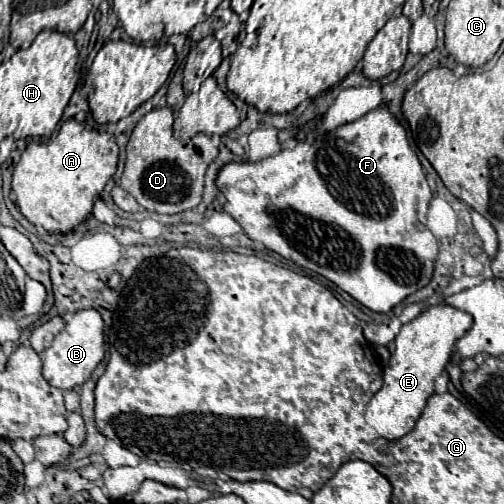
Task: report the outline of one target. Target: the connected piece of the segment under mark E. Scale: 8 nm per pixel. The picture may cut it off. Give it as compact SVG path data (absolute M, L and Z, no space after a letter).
M445 302L429 306L415 320L405 324L395 338L395 352L389 358L389 366L385 368L383 388L367 404L367 424L379 430L379 434L383 434L387 440L395 440L407 434L421 416L427 398L435 392L433 382L445 370L455 342L471 328L471 324L473 318L469 312L463 312Z

